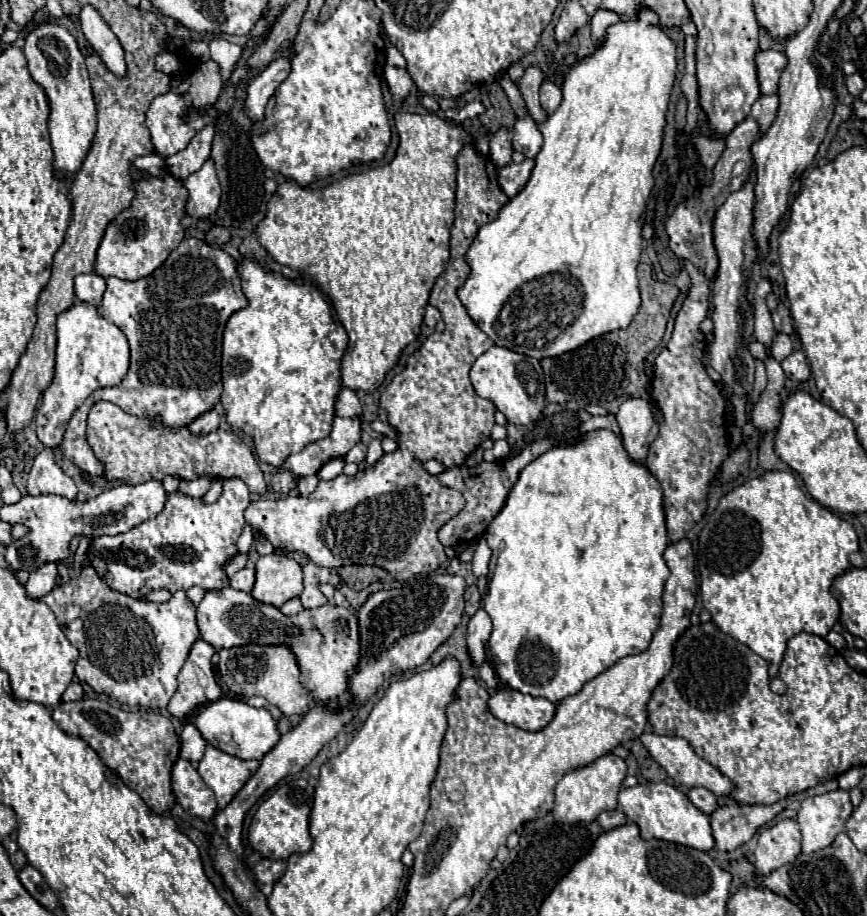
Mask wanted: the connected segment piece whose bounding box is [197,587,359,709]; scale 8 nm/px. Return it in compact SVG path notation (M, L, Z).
M223 587L219 591L207 591L197 607L197 627L201 639L215 649L259 643L259 645L289 645L301 669L301 683L309 689L317 703L327 703L329 707L347 707L351 695L347 691L349 675L357 669L359 661L359 635L357 617L345 607L323 605L311 611L301 611L299 615L287 617L277 607L255 601L249 593L237 591L233 587Z

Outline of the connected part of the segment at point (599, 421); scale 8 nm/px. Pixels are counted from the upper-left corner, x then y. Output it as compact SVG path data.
M603 415L603 417L591 417L587 423L581 425L581 433L585 431L593 431L593 429L611 429L619 435L619 425L615 421L615 415Z

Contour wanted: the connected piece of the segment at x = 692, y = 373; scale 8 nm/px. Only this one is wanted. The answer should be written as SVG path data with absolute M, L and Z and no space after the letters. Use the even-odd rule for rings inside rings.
M679 259L691 277L691 289L677 313L673 337L655 359L653 401L663 413L659 437L649 445L647 467L659 479L663 489L663 507L667 517L667 535L671 543L687 537L691 527L703 519L709 499L709 487L719 475L727 455L725 398L719 385L705 373L703 353L707 349L701 323L707 317L711 281L691 261ZM703 445L703 449L699 449Z

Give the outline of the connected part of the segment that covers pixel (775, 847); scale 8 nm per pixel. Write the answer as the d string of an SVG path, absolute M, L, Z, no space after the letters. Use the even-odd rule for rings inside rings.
M783 819L759 833L755 849L755 869L769 873L801 853L801 829L795 819Z

